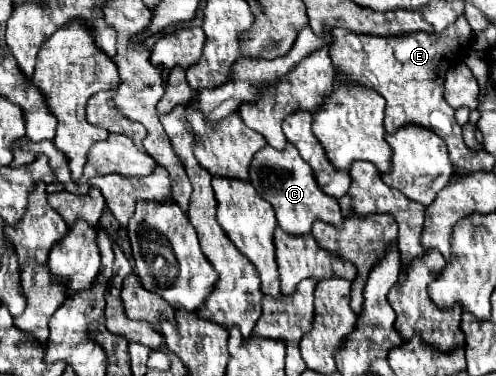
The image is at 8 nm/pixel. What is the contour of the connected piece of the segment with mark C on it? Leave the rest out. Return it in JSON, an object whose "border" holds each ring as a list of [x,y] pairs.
{"border":[[[286,143],[286,149],[278,151],[270,145],[266,145],[262,151],[254,155],[254,161],[250,163],[250,183],[258,191],[262,199],[272,203],[278,225],[290,233],[290,235],[304,235],[310,233],[312,223],[316,219],[330,223],[334,227],[342,225],[340,205],[334,197],[322,193],[318,189],[318,181],[312,173],[312,167],[300,157],[298,149],[292,143]]]}

